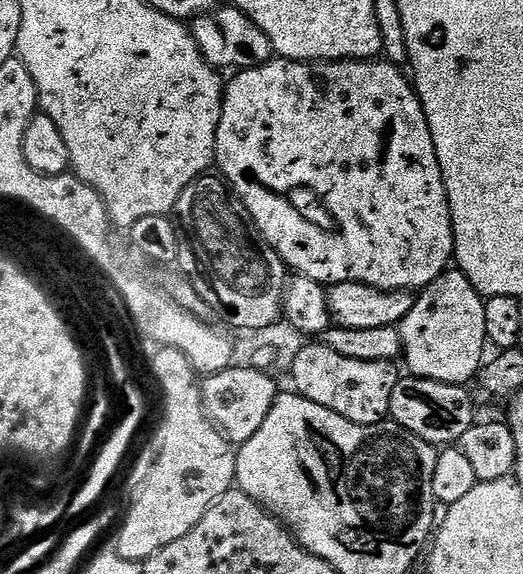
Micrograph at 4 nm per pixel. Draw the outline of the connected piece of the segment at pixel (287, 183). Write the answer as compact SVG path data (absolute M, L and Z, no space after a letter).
M277 57L275 60L255 66L249 70L241 70L231 75L232 79L227 79L224 87L224 103L222 104L222 116L218 124L216 133L216 156L215 165L220 165L219 173L225 182L232 187L232 193L240 199L240 203L248 209L248 215L252 217L252 222L258 229L260 235L270 243L278 252L278 256L283 260L284 265L295 271L296 274L305 274L310 280L331 284L334 282L357 282L373 286L379 290L406 290L409 292L419 292L424 287L429 286L436 277L449 269L454 258L456 241L452 235L452 213L448 207L448 197L444 187L444 177L442 168L438 164L438 152L434 148L434 140L430 136L430 124L426 124L424 109L417 96L413 83L406 77L405 71L399 65L392 65L387 60L309 60L307 62L290 62L286 58Z

